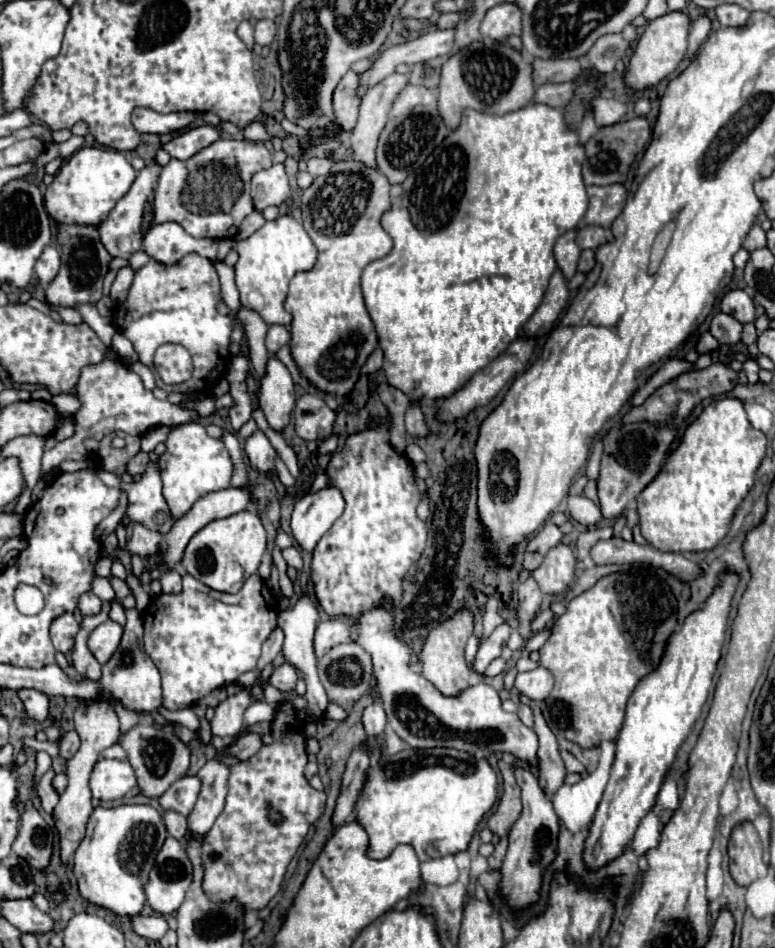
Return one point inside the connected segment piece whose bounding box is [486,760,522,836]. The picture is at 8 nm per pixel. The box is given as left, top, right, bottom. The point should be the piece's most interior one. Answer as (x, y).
(508, 810)

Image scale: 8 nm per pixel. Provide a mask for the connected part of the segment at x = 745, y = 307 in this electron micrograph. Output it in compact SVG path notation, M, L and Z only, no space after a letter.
M730 290L728 294L724 294L724 298L720 302L720 310L724 314L734 316L742 324L756 320L754 302L752 302L752 298L744 290Z

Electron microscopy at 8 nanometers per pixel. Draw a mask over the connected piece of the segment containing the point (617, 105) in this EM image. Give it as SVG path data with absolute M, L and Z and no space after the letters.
M594 96L592 98L592 106L594 106L594 118L596 118L596 126L598 128L612 126L612 124L620 122L628 112L628 106L624 102L606 100L602 96Z

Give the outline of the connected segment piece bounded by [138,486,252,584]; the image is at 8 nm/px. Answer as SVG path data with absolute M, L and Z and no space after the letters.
M230 486L230 488L224 488L224 490L210 492L210 494L202 496L182 518L174 520L174 524L172 524L170 532L164 536L164 540L162 540L158 552L156 552L154 556L146 558L146 568L144 568L144 572L138 576L138 580L140 580L142 584L152 584L154 580L158 580L164 572L172 570L172 568L182 560L184 550L186 550L190 538L192 538L198 530L202 530L202 528L204 528L208 522L212 522L212 520L226 518L226 516L232 516L232 514L236 514L236 512L248 510L248 508L250 508L250 500L252 500L252 486L240 486L240 488Z

